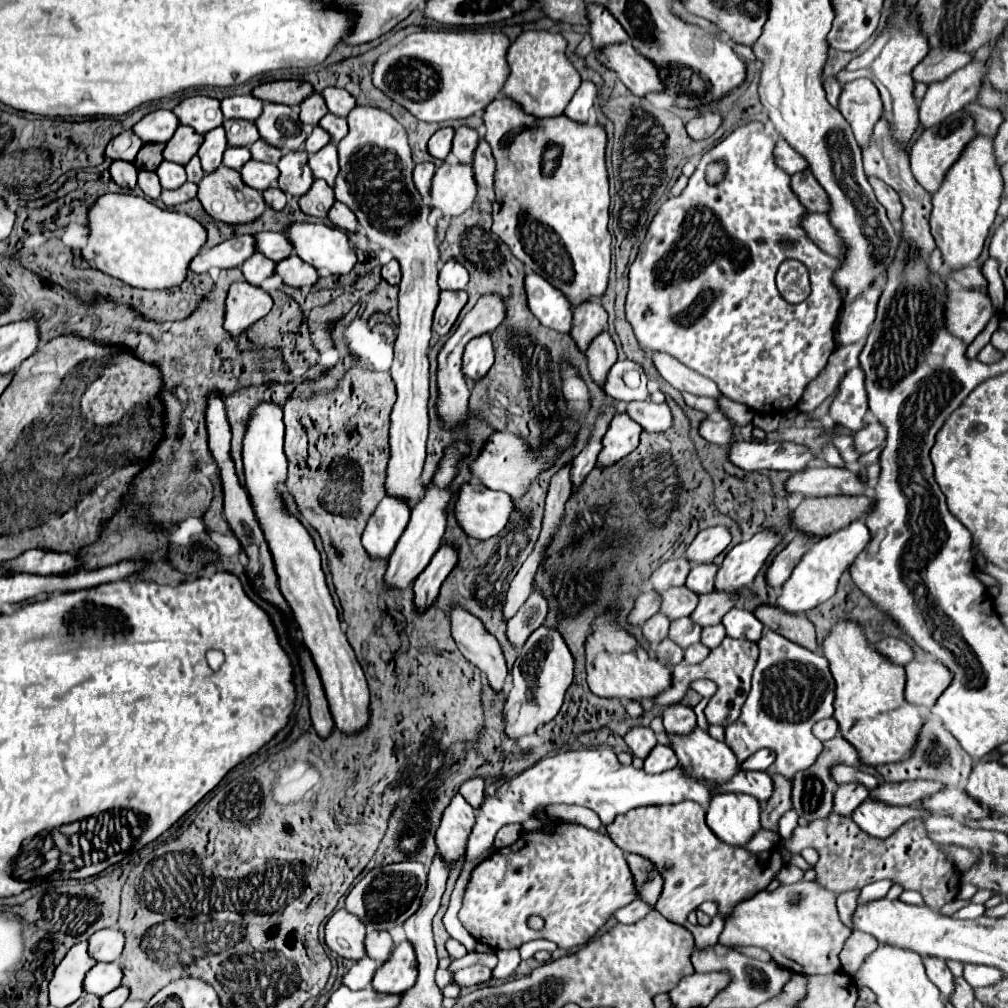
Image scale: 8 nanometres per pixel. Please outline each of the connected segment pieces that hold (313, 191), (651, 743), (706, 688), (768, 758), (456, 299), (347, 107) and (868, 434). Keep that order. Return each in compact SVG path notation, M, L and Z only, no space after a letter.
M314 180L312 188L300 198L300 208L304 214L326 218L334 202L334 190L324 180Z
M634 726L634 728L630 728L624 734L624 742L632 750L632 754L638 756L638 758L642 758L642 760L648 756L650 748L656 746L654 732L652 732L652 728L646 728L646 726Z
M700 678L700 680L694 680L692 682L692 688L700 694L700 696L704 696L704 698L710 698L714 692L716 692L716 682L712 682L712 680L708 680L708 678Z
M768 748L758 750L750 760L746 760L746 764L742 764L742 770L768 770L776 760L776 754Z
M456 290L456 292L440 292L440 302L438 308L434 312L434 326L432 330L438 336L446 336L448 330L452 328L452 324L456 322L460 310L464 308L468 296L464 290Z
M326 88L322 92L322 98L328 106L328 110L336 116L348 116L348 112L356 106L356 100L350 92L346 92L344 88Z
M870 422L868 426L864 426L860 432L856 432L856 450L866 454L878 446L882 446L886 440L886 428L880 422Z

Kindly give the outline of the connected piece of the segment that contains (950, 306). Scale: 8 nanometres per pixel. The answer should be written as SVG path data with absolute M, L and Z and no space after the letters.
M948 290L944 322L952 336L970 344L990 322L992 300L978 290Z

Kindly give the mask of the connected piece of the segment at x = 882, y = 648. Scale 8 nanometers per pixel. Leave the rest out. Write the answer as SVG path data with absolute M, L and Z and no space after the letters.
M884 638L876 644L878 652L882 652L884 656L888 656L894 664L908 664L914 658L914 650L908 642L900 640L900 638Z

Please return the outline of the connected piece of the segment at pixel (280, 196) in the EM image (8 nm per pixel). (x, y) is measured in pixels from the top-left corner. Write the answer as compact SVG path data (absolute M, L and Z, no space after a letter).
M268 188L268 190L264 190L264 200L274 210L282 210L286 206L286 194L280 188Z

